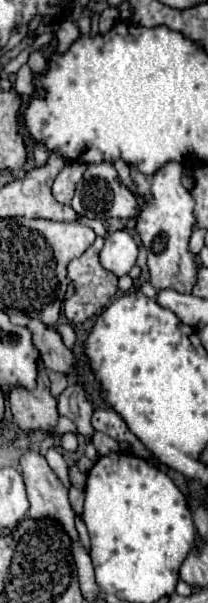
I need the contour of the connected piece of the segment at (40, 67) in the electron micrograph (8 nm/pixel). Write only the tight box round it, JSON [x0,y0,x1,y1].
[29,52,47,74]

